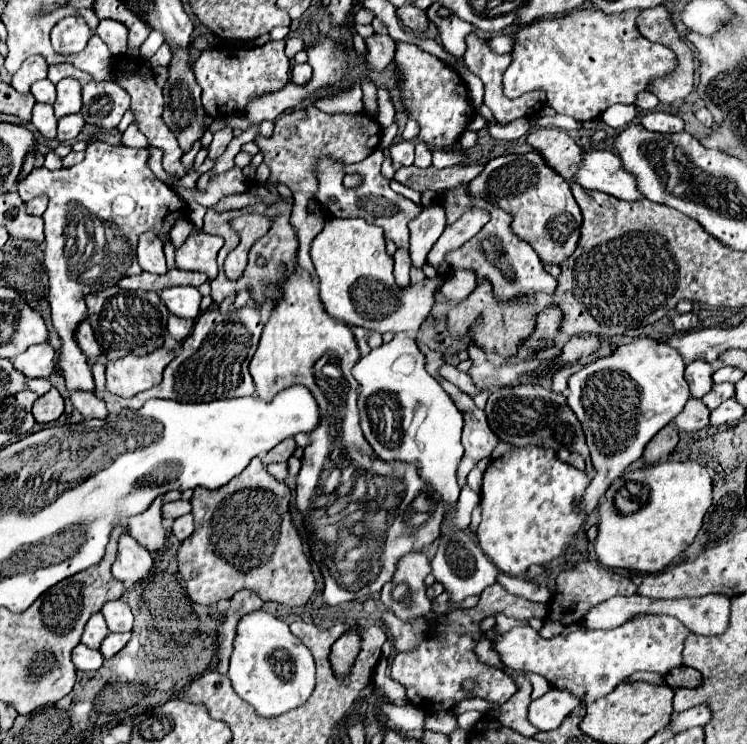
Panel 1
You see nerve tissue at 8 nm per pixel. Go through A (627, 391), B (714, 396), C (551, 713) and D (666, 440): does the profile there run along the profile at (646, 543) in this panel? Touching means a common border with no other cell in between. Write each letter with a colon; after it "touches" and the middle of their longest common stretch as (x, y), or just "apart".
A: touches (607, 489)
B: apart
C: apart
D: touches (655, 462)

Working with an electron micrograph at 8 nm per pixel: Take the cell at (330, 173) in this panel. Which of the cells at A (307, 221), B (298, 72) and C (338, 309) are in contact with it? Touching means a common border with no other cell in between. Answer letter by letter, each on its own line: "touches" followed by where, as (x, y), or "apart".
A: touches (337, 161)
B: apart
C: touches (364, 220)

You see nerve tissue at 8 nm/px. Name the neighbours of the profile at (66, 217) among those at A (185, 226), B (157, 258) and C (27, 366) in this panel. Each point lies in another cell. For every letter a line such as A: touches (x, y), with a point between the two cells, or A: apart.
A: touches (174, 226)
B: touches (137, 245)
C: touches (58, 358)

